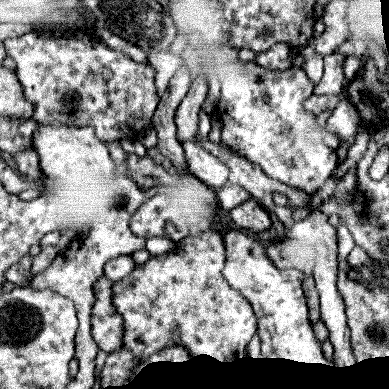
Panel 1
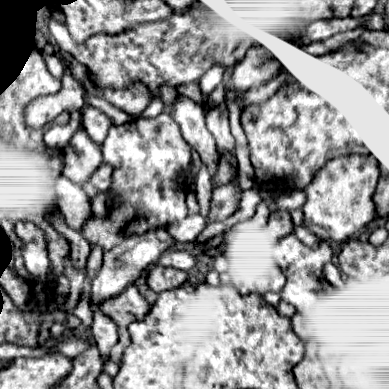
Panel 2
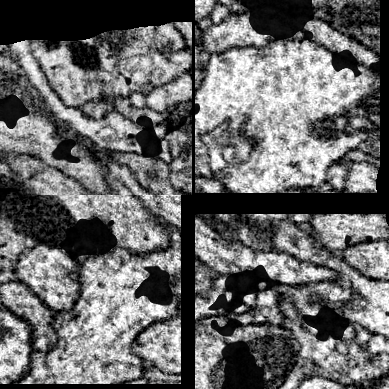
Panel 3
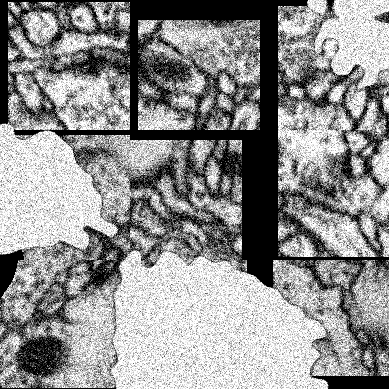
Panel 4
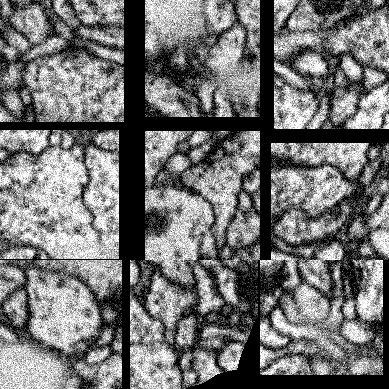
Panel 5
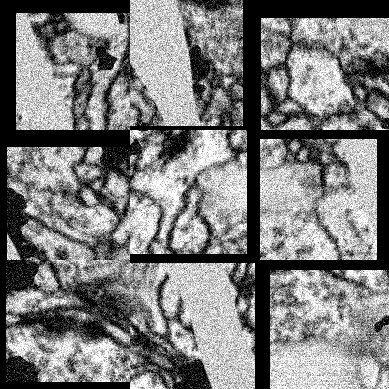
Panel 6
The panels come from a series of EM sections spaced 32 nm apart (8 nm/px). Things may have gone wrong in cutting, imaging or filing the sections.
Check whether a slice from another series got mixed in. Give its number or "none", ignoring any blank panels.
3

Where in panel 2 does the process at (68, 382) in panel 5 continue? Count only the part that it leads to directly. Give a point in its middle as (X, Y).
(332, 272)

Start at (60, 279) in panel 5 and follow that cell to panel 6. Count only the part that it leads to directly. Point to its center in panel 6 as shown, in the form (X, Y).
(316, 79)

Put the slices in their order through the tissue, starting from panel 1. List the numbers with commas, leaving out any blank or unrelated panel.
1, 6, 4, 2, 5

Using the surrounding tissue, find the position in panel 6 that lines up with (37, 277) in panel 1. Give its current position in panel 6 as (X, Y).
(135, 176)

